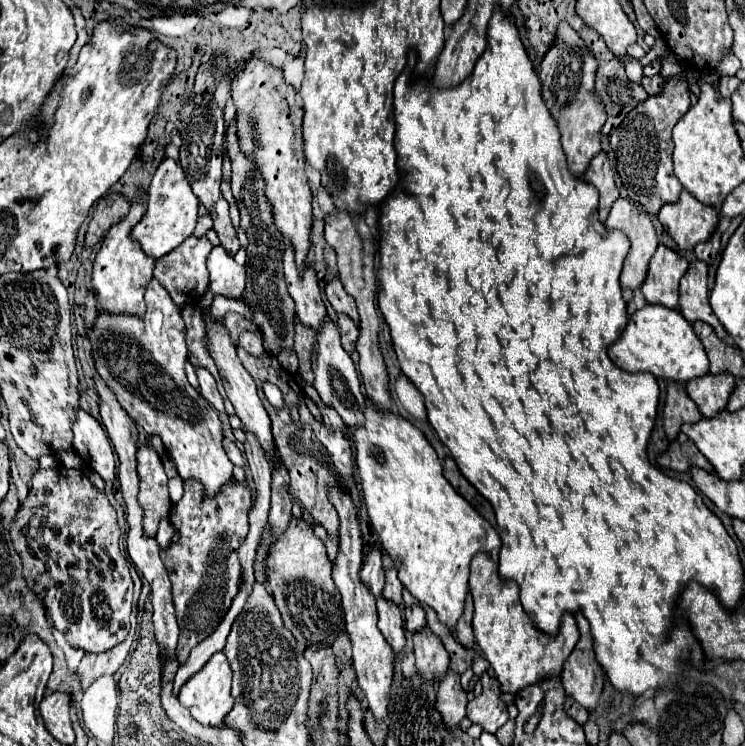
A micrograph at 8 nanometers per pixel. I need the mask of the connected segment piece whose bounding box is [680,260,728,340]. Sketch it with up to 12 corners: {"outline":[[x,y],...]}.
{"outline":[[694,260],[680,280],[680,314],[728,332],[708,302],[708,264]]}

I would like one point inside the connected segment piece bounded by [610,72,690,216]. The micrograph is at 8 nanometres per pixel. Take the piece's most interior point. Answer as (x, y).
(643, 142)

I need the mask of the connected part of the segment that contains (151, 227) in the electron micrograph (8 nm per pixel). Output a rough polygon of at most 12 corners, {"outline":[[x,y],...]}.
{"outline":[[164,158],[132,228],[158,260],[194,232],[198,204],[184,170]]}

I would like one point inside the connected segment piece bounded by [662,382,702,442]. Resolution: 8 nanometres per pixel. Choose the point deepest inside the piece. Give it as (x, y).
(679, 408)

